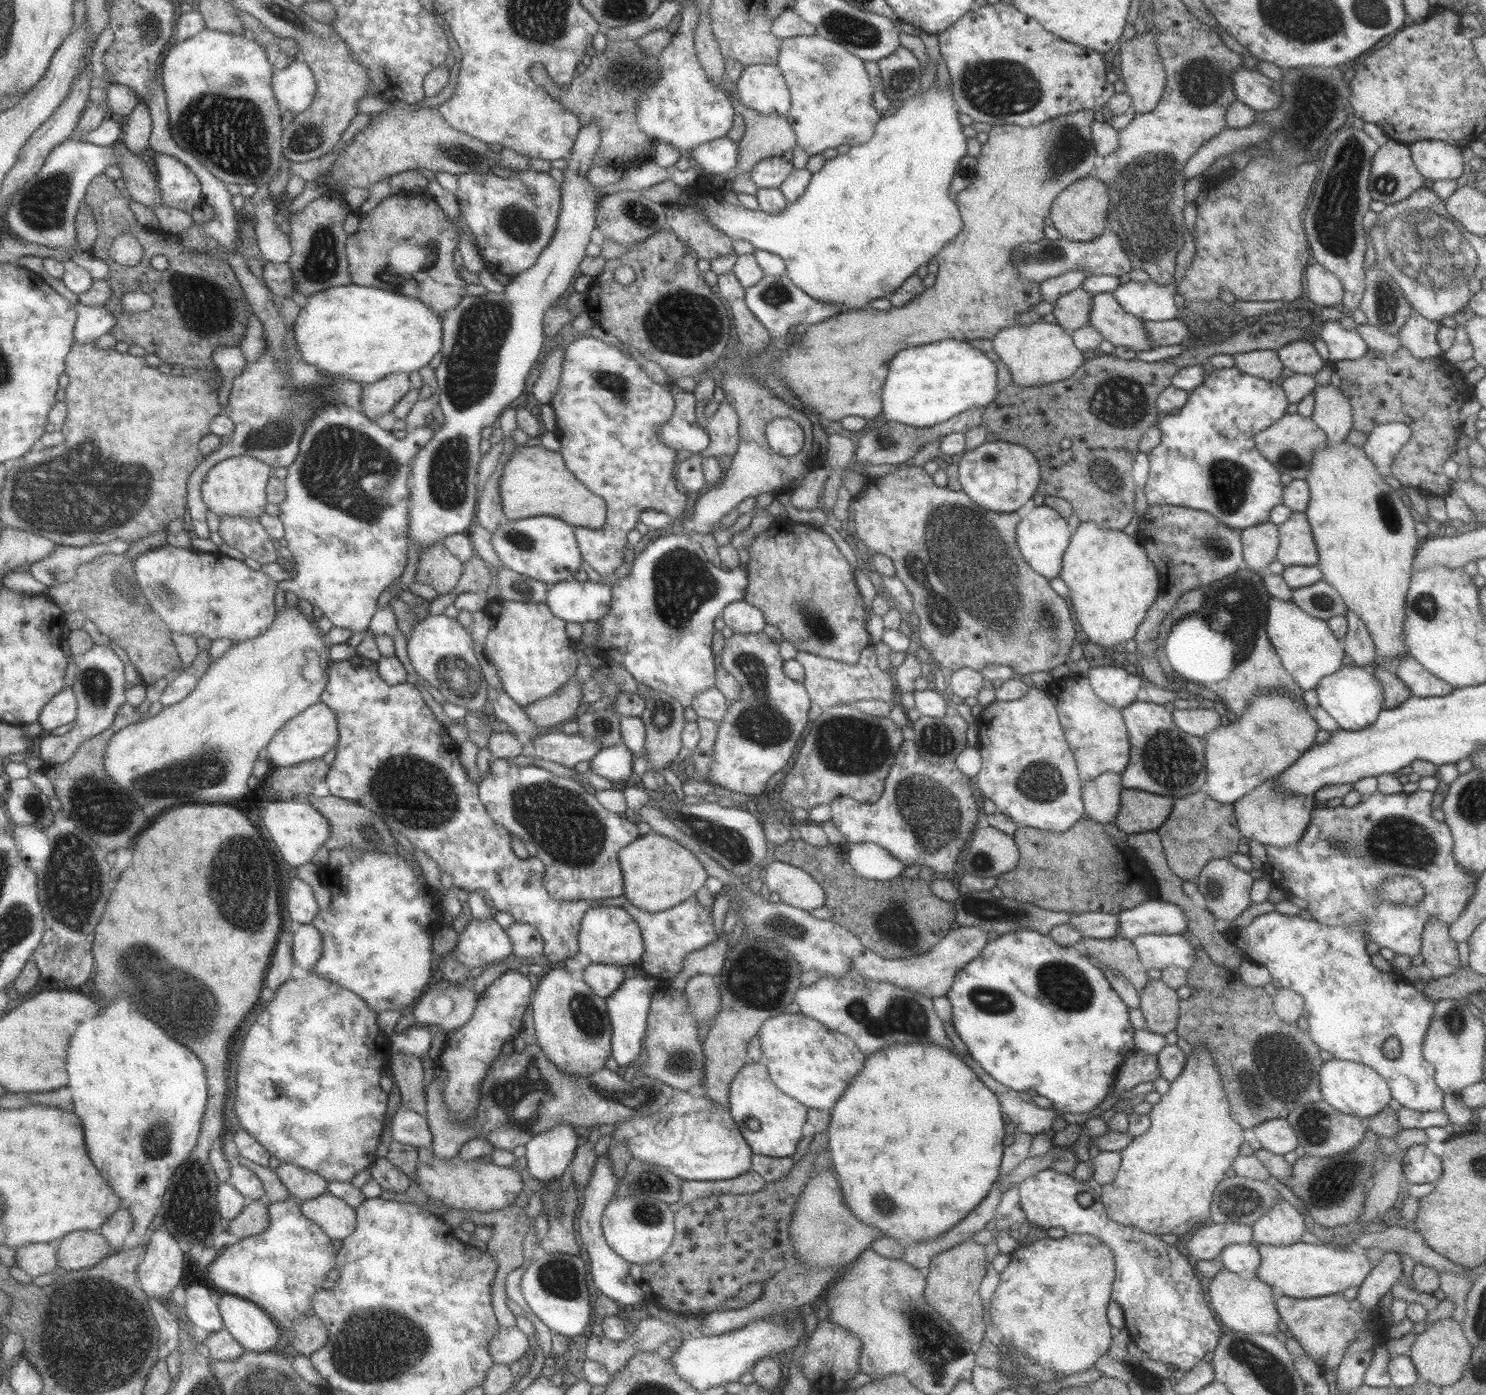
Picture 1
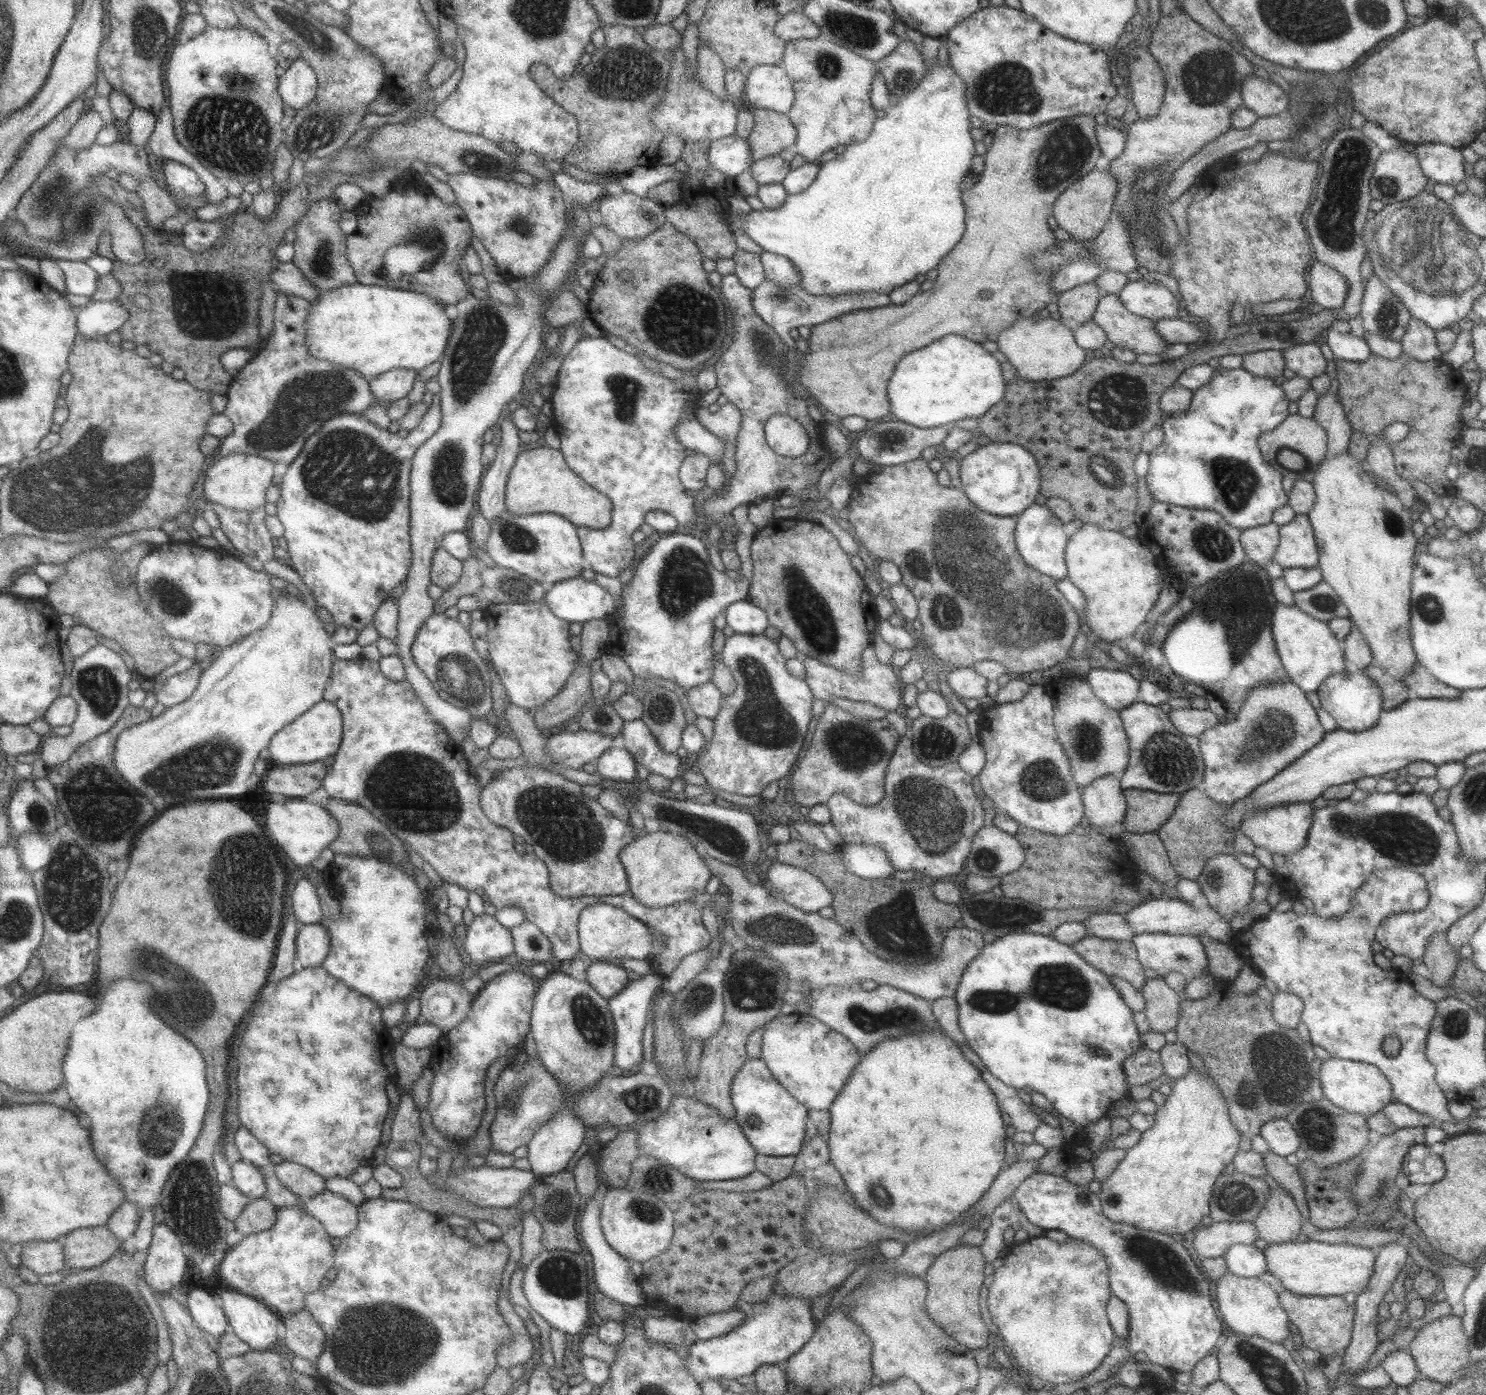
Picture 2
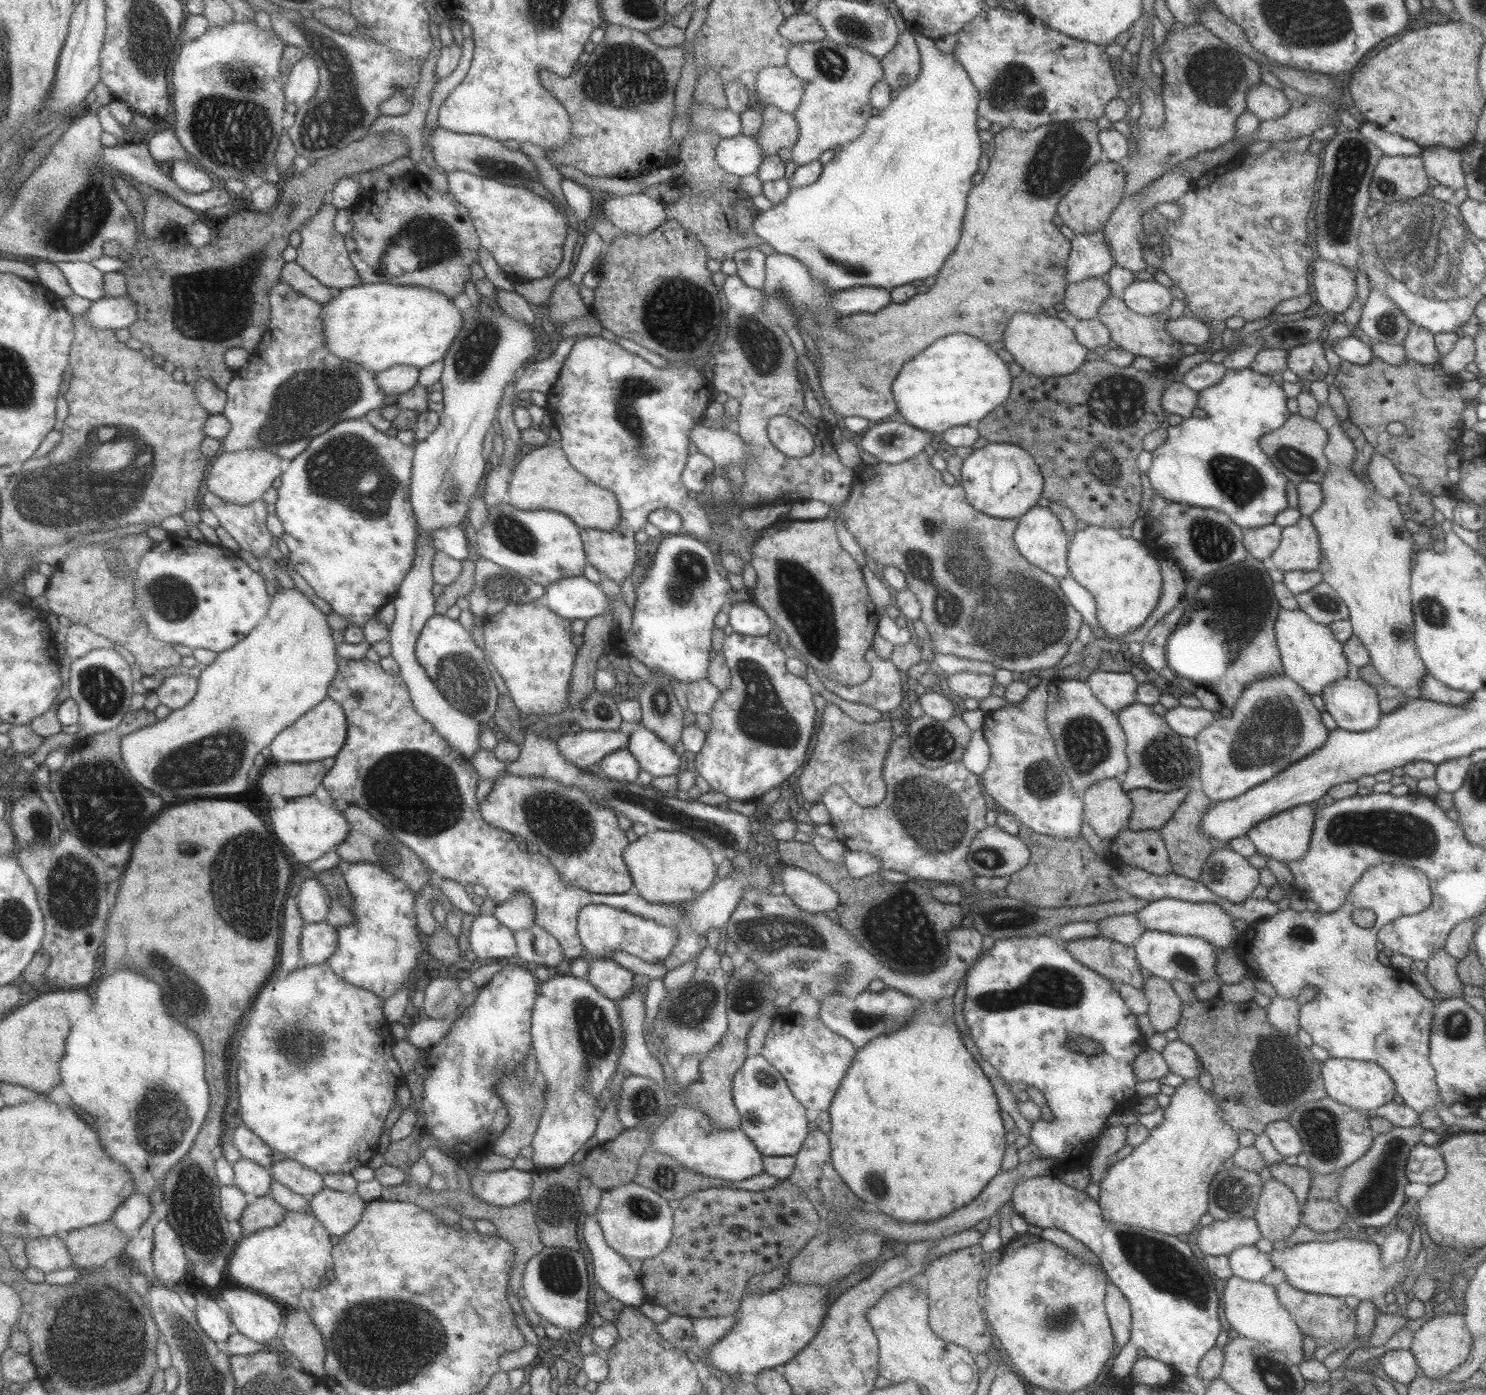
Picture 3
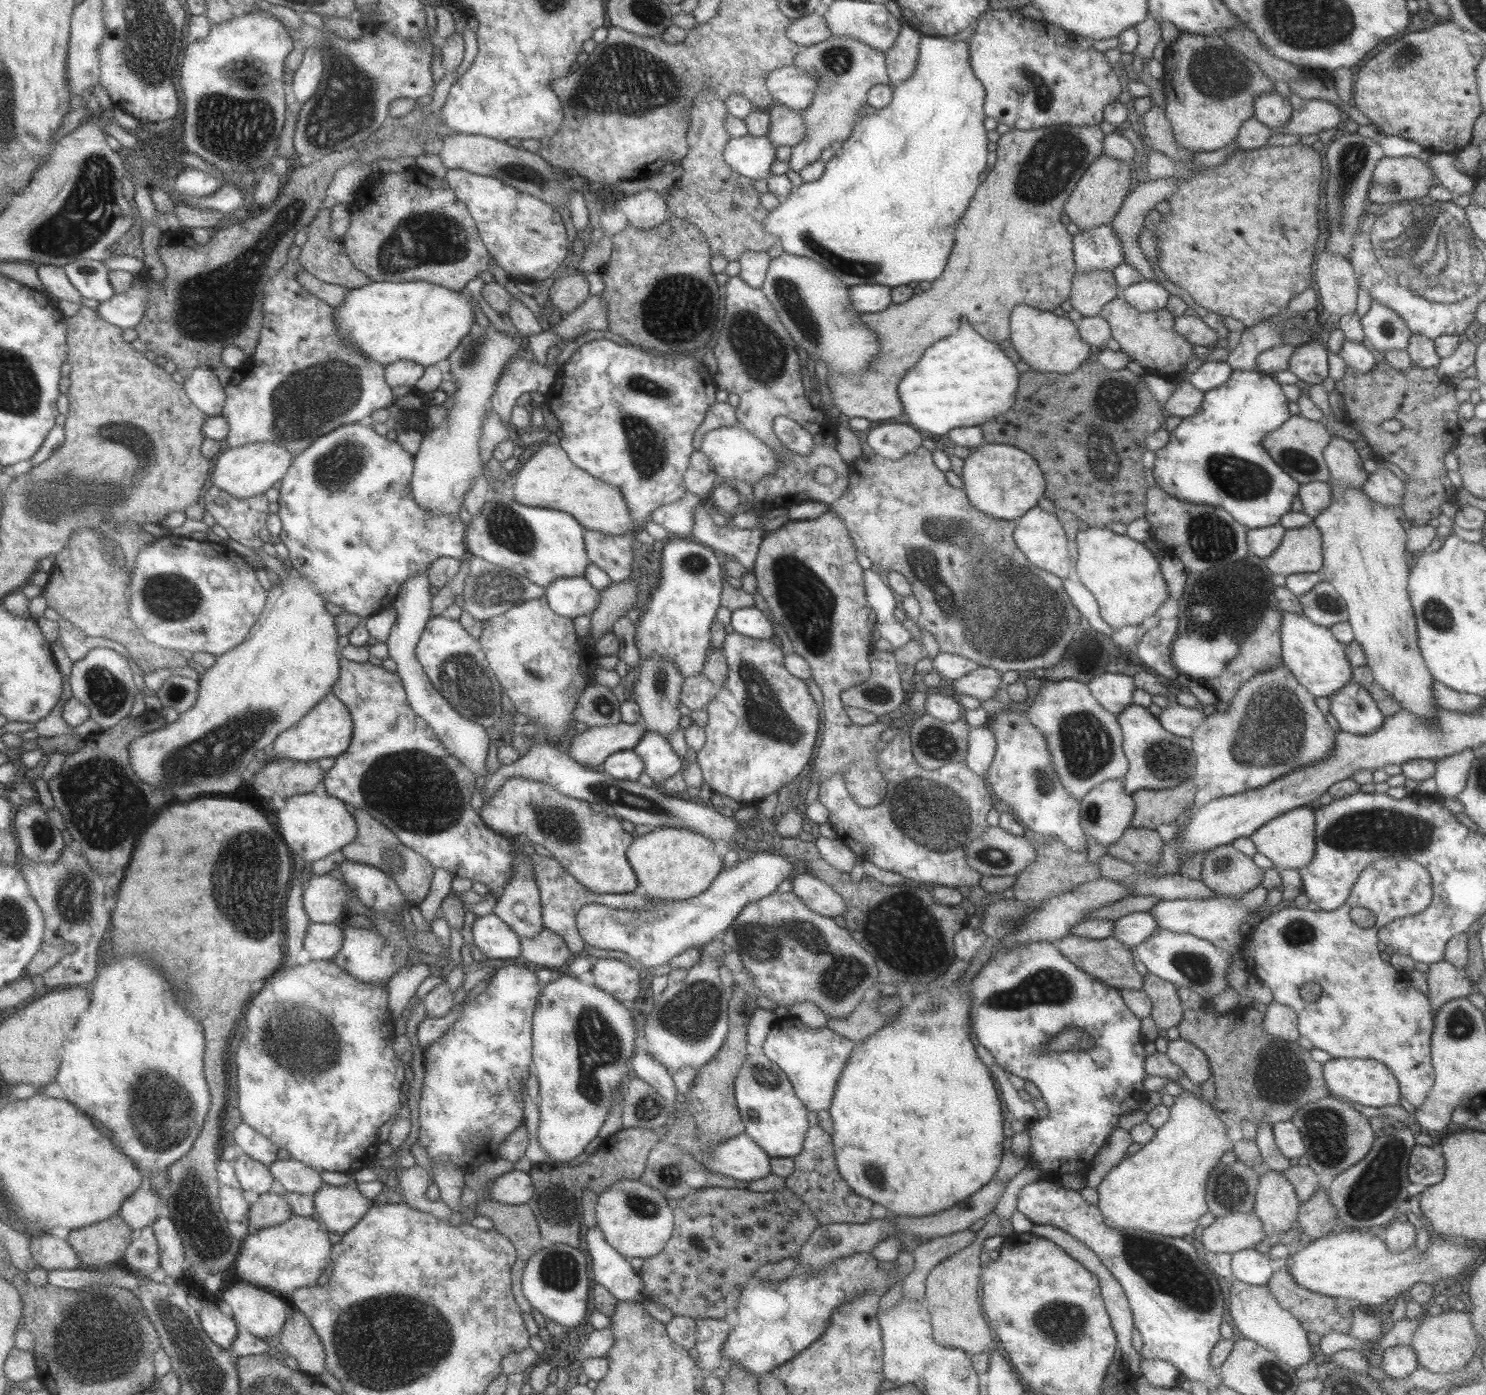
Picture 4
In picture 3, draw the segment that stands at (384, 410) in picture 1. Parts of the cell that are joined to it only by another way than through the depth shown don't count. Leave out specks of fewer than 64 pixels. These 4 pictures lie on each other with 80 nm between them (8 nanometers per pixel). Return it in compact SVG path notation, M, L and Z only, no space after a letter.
M408 364L394 365L377 374L377 383L390 396L406 394L420 385L422 368Z

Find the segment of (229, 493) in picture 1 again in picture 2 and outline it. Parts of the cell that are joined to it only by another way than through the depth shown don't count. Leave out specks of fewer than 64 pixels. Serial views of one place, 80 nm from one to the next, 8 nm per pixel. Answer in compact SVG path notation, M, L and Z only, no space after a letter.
M238 454L222 457L207 475L205 495L208 502L217 502L228 508L246 512L264 508L268 504L268 492L274 485L274 477L282 470L280 464L258 454Z

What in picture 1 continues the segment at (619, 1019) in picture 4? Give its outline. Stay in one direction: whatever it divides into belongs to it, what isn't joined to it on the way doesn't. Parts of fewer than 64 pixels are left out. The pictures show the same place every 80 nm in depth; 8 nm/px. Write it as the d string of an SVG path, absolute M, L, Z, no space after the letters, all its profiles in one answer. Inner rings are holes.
M550 968L550 970L546 972L546 975L544 977L537 978L535 982L535 989L535 995L532 996L534 998L532 1000L532 1014L534 1018L534 1030L536 1034L535 1040L540 1045L540 1048L543 1050L543 1053L553 1062L553 1065L556 1065L557 1069L567 1072L572 1076L576 1075L577 1077L583 1077L584 1075L595 1073L597 1070L604 1068L606 1060L610 1058L610 1056L612 1056L613 1054L611 1045L612 1025L605 998L598 996L583 978L577 978L575 977L575 975L573 975L573 973L568 972L564 969L562 970L562 968ZM559 1124L533 1136L526 1144L527 1170L543 1184L560 1180L578 1148L572 1124Z

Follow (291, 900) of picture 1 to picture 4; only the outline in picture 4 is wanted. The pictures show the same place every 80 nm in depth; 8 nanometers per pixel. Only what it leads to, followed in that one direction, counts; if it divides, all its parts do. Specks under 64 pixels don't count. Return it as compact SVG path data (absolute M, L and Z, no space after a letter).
M330 872L324 876L316 876L305 890L305 907L314 922L332 924L342 918L342 914L352 914L346 905L352 892L357 894L349 884L344 885L332 877Z

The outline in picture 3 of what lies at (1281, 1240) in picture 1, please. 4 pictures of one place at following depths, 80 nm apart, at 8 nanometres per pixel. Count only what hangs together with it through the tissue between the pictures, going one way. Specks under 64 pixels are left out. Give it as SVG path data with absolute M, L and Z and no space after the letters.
M1271 1178L1264 1182L1254 1220L1264 1239L1286 1240L1302 1225L1300 1202L1288 1186Z

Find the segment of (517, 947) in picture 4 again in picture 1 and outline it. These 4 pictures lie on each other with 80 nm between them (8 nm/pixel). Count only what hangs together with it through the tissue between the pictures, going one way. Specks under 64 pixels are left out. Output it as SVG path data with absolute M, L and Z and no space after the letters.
M472 918L459 935L453 954L468 970L479 972L510 959L514 955L514 946L510 935L494 918Z

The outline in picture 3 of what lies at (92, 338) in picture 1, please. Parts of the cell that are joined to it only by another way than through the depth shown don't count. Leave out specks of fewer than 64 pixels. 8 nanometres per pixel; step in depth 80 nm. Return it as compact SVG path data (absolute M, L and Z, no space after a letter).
M129 296L93 301L85 313L89 324L100 330L129 328L138 320L139 304Z

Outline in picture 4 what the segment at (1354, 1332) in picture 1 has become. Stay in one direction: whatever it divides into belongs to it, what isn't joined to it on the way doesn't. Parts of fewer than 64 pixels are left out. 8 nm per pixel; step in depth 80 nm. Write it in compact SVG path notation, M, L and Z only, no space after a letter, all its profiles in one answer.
M1285 1267L1274 1272L1266 1285L1276 1297L1280 1306L1288 1310L1307 1332L1314 1332L1321 1337L1330 1333L1351 1334L1350 1329L1352 1329L1352 1321L1354 1321L1353 1314L1342 1316L1336 1310L1336 1297L1326 1296L1296 1284L1288 1268Z

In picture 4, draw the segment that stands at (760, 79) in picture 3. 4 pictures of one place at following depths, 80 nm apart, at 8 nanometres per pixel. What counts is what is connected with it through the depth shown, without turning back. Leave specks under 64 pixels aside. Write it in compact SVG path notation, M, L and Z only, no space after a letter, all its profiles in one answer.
M793 64L771 70L765 80L765 87L776 104L798 111L804 110L812 102L816 85L815 76L806 74Z

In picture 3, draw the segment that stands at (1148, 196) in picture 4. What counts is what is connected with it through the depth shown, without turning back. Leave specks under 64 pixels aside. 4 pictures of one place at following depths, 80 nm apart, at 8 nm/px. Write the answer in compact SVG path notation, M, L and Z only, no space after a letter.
M1176 169L1175 171L1167 171L1158 180L1155 180L1147 188L1143 188L1136 194L1130 194L1124 197L1118 207L1110 216L1108 223L1102 230L1104 232L1104 241L1110 249L1111 257L1118 267L1128 269L1134 273L1141 273L1148 268L1143 257L1144 244L1140 242L1141 220L1144 211L1155 209L1162 202L1176 203L1178 198L1182 198L1186 191L1194 183L1194 179L1190 177L1188 170Z

